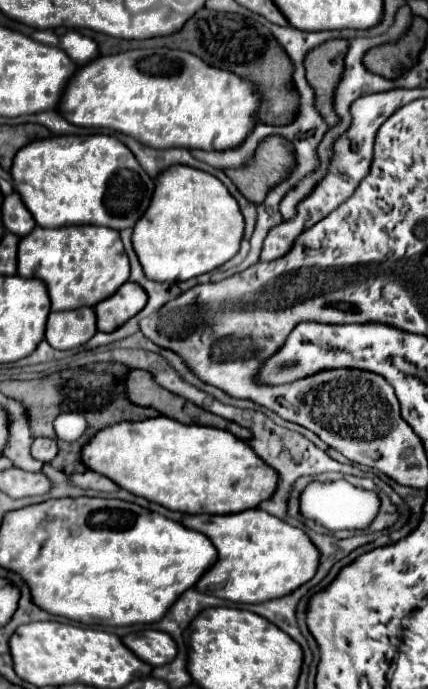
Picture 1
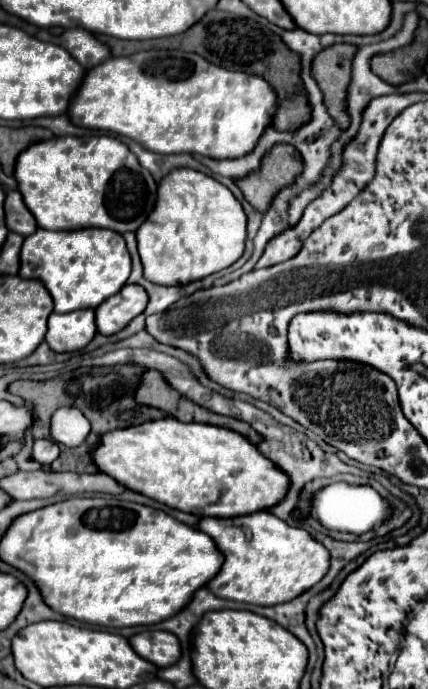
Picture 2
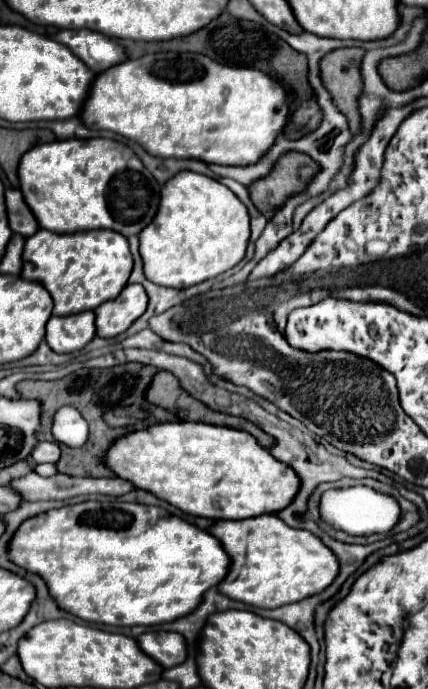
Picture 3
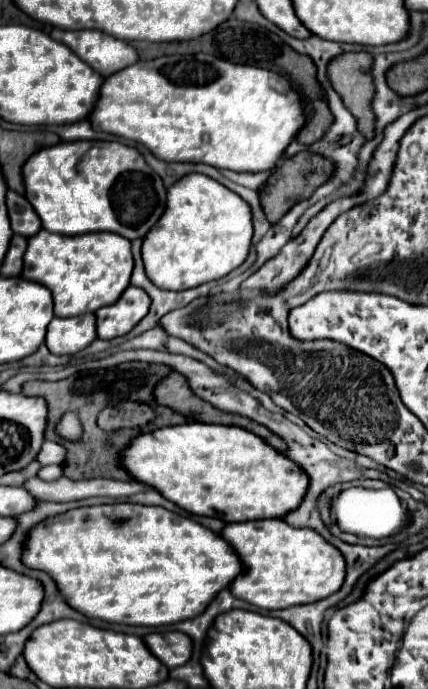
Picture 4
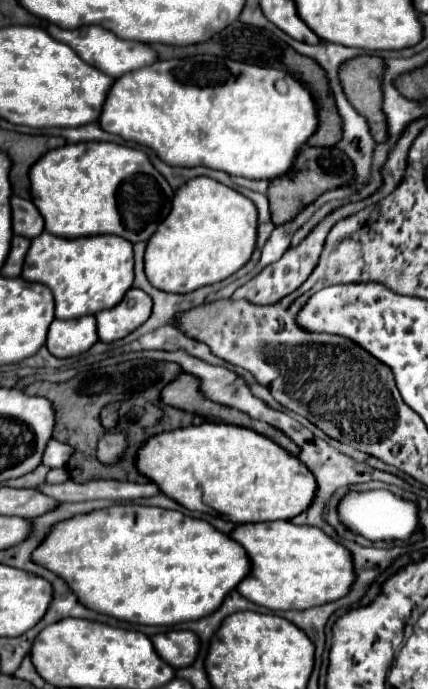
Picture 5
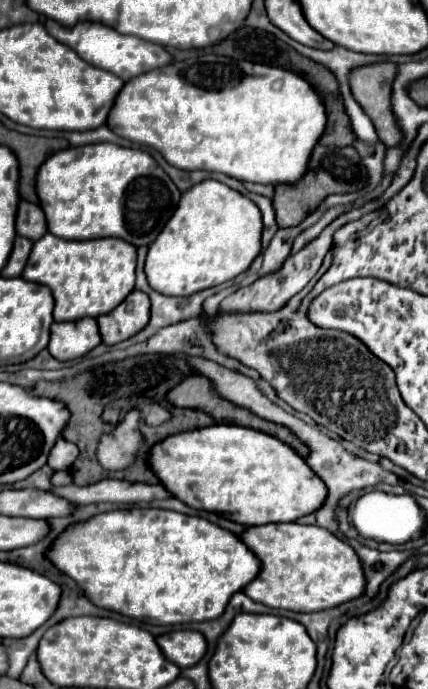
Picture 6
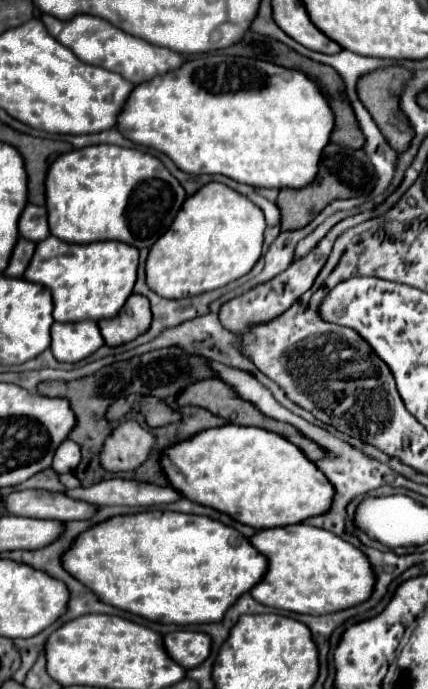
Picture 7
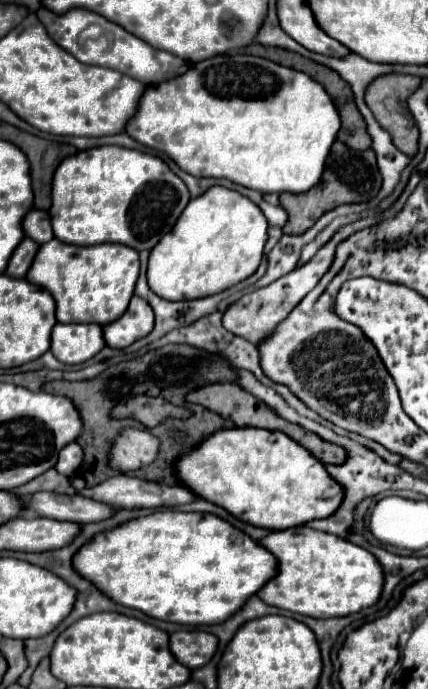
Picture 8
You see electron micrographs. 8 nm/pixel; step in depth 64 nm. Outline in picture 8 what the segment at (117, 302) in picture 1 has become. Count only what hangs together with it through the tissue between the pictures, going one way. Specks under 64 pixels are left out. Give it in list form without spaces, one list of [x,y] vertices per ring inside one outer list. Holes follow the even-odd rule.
[[[138,296],[132,298],[124,316],[104,326],[104,340],[110,348],[126,348],[136,340],[148,336],[154,328],[154,312],[150,304]]]

